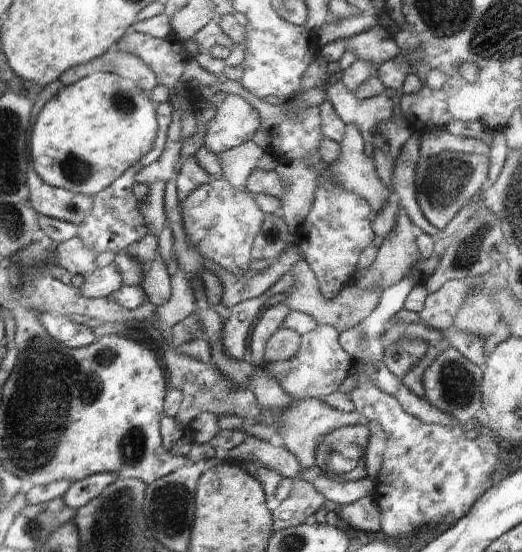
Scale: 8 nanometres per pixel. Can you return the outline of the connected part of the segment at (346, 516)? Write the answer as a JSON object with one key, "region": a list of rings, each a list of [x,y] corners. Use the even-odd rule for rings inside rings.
{"region":[[[376,494],[341,506],[336,512],[342,521],[346,521],[350,527],[358,529],[358,531],[376,533],[381,530],[381,513],[376,501]]]}

